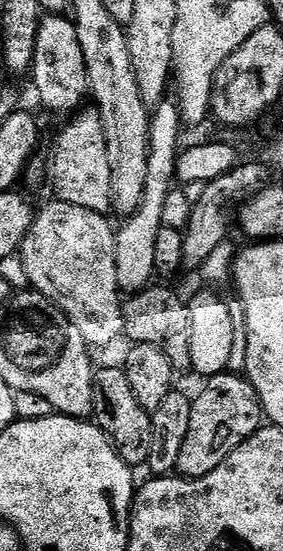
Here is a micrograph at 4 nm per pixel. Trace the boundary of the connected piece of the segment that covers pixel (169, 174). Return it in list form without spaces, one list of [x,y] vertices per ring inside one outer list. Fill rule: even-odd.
[[[164,101],[154,108],[151,115],[151,152],[149,153],[149,177],[145,181],[145,197],[137,209],[126,220],[122,228],[118,228],[115,236],[115,256],[117,257],[117,281],[123,293],[143,291],[152,286],[156,278],[153,265],[153,252],[157,250],[157,233],[164,227],[161,209],[165,209],[165,197],[173,189],[175,178],[175,160],[181,150],[179,130],[184,130],[183,116],[179,114],[174,102]]]

